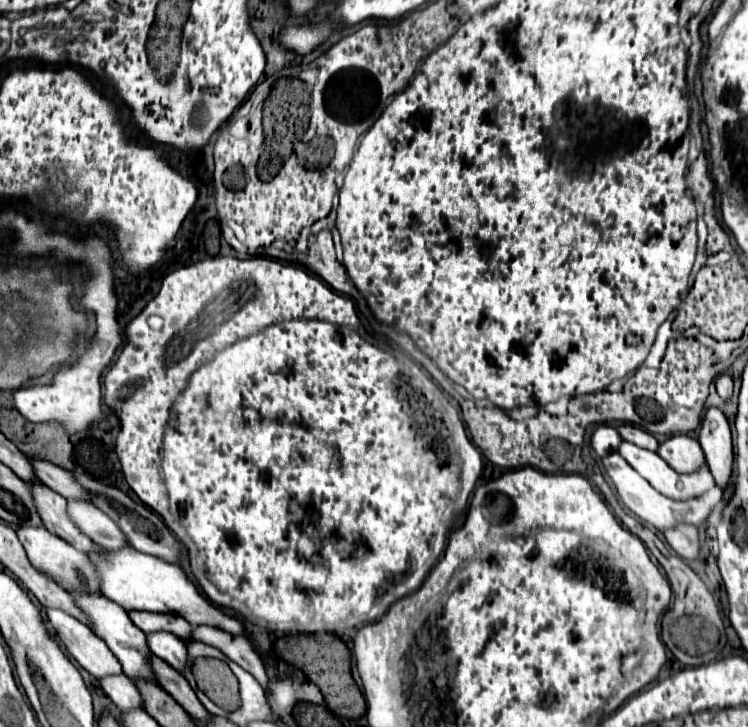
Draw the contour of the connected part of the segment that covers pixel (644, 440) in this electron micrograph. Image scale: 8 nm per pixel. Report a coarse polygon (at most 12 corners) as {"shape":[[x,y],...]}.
{"shape":[[620,425],[622,439],[628,443],[658,451],[654,435],[636,429]]}

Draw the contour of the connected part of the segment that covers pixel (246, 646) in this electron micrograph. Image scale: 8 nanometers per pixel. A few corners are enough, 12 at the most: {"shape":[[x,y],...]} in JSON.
{"shape":[[200,625],[196,639],[220,649],[268,689],[264,663],[244,637]]}

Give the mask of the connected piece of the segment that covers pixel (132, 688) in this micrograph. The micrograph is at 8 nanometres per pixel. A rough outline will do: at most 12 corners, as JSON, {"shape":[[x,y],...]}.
{"shape":[[126,675],[100,679],[120,711],[144,709],[136,683]]}

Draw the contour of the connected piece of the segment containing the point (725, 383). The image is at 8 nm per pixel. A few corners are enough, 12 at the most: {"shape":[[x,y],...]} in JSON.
{"shape":[[722,373],[716,389],[722,401],[732,397],[732,379]]}

